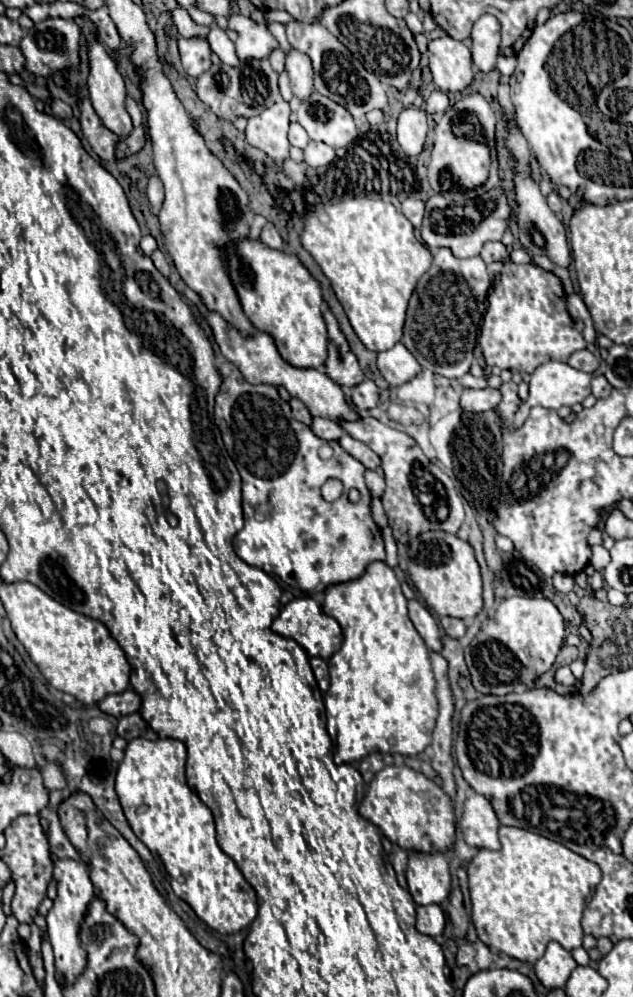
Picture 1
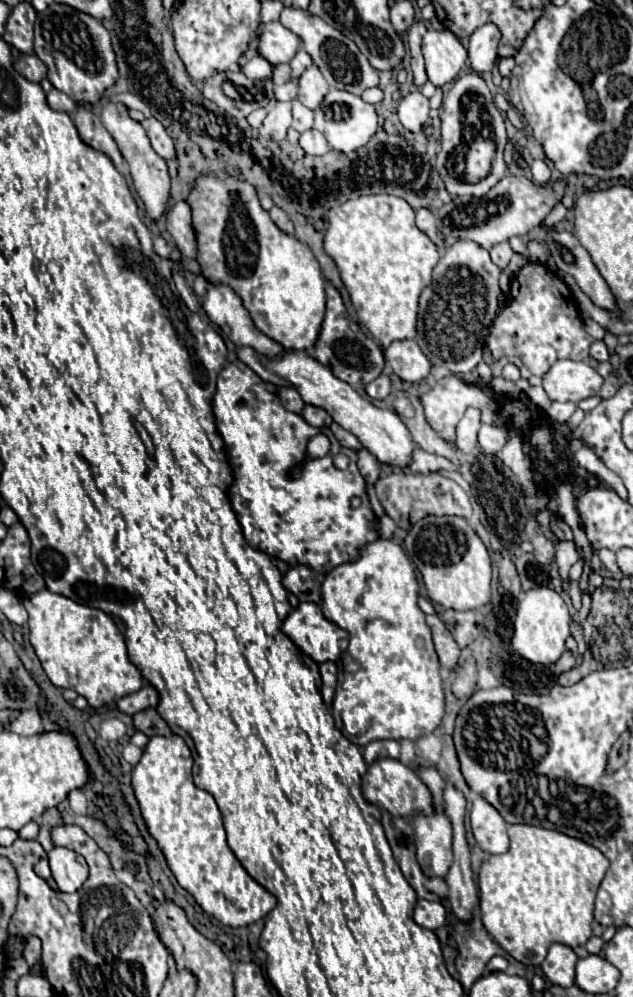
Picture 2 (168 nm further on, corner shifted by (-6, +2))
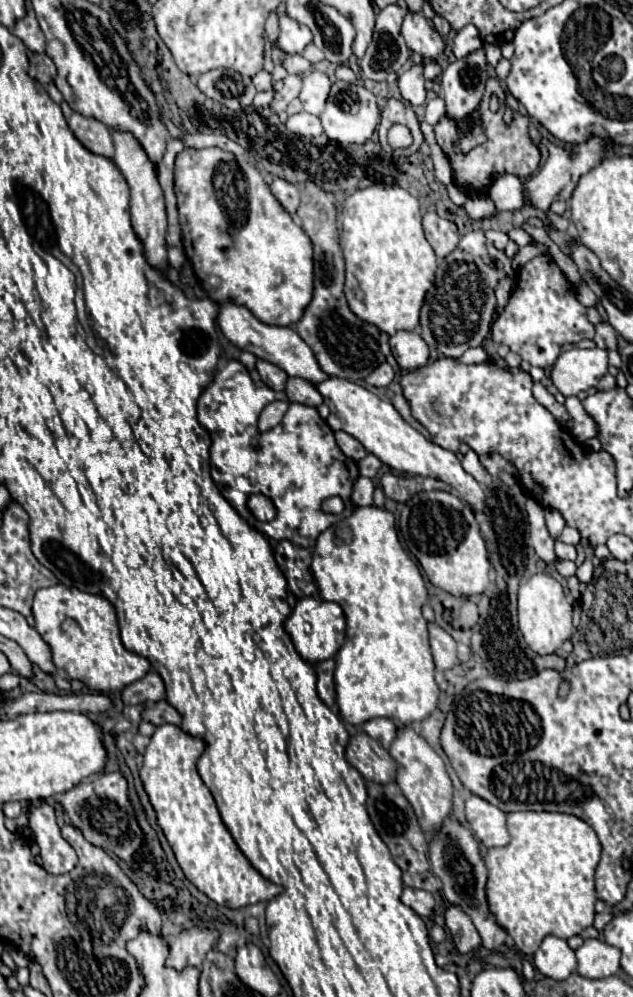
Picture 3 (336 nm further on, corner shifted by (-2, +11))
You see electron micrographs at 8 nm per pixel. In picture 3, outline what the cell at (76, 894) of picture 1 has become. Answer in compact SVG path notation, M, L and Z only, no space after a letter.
M45 800L39 806L29 802L29 828L33 830L37 844L41 848L43 868L51 874L65 874L71 872L77 864L75 850L63 840L59 826L55 822L55 810Z

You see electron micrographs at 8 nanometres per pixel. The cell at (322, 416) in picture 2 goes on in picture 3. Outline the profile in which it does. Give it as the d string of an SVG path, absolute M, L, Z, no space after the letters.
M287 378L285 384L285 392L289 396L289 400L295 400L299 404L307 404L307 406L319 406L323 404L323 396L319 396L319 390L303 378Z

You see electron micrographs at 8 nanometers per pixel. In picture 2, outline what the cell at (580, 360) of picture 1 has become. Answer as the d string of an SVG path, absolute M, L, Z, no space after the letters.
M595 341L595 343L591 345L589 357L591 357L591 359L595 359L597 363L603 363L603 361L607 361L607 359L609 359L609 351L607 351L605 343L603 343L603 341Z

